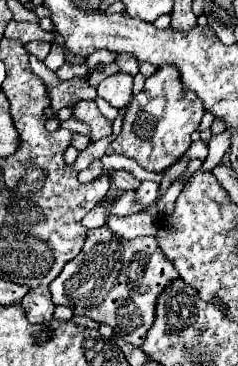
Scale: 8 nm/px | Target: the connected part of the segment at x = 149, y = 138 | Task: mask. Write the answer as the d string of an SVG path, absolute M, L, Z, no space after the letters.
M165 64L145 80L145 88L125 106L121 132L109 144L107 154L123 154L133 158L141 168L149 172L163 172L187 152L191 134L197 130L205 110L199 96L187 90L179 76L181 74L173 64Z

